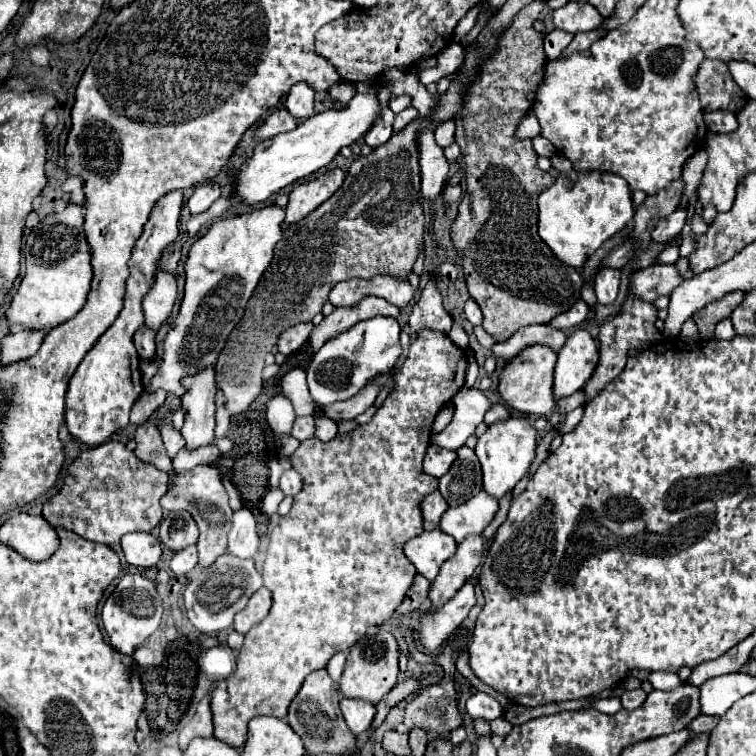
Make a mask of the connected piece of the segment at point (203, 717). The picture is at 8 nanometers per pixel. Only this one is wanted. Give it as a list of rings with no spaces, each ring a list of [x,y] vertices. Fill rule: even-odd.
[[[207,693],[199,701],[195,717],[189,721],[187,729],[179,735],[179,747],[181,751],[185,751],[193,737],[211,737],[211,735],[213,735],[213,713],[211,713],[211,693]]]

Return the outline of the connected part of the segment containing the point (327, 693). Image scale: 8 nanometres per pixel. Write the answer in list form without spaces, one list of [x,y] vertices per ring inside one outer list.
[[[319,669],[307,677],[303,683],[301,691],[289,705],[289,715],[287,723],[299,733],[299,737],[305,743],[305,749],[309,753],[333,753],[333,755],[343,755],[347,751],[355,751],[355,735],[347,729],[343,715],[339,713],[339,687],[331,677],[327,677],[325,669]]]

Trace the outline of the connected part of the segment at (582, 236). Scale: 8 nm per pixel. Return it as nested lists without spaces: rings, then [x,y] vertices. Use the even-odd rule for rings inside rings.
[[[559,173],[557,181],[539,195],[539,237],[559,261],[583,269],[587,257],[609,237],[623,229],[635,215],[627,181],[607,173]]]

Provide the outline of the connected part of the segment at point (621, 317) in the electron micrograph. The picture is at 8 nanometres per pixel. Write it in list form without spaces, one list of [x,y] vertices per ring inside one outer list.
[[[631,291],[627,293],[621,311],[611,317],[609,321],[605,321],[599,329],[599,365],[591,377],[591,381],[587,381],[587,385],[583,387],[583,395],[585,395],[585,403],[589,403],[591,399],[595,399],[599,395],[599,391],[603,391],[625,367],[627,363],[627,351],[633,347],[637,351],[641,349],[649,349],[651,345],[659,343],[663,339],[661,331],[655,329],[655,321],[657,321],[657,307],[651,301],[645,301],[641,297],[635,297]]]

